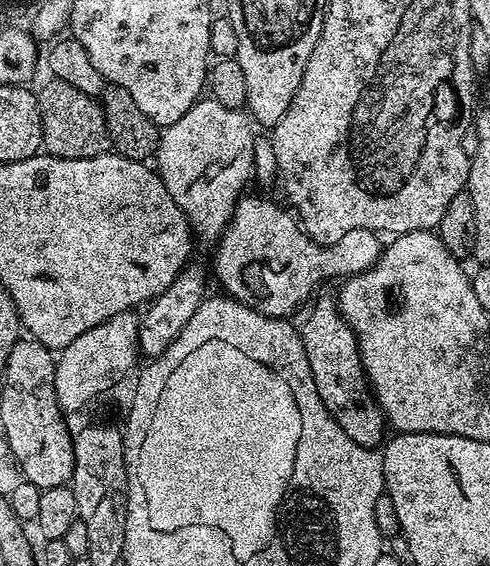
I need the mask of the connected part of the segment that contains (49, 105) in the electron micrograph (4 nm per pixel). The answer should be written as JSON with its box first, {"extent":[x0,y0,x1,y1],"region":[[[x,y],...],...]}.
{"extent":[37,81,111,158],"region":[[[49,81],[37,91],[45,153],[56,158],[91,158],[111,153],[108,124],[105,123],[101,101],[72,88],[72,84]]]}

